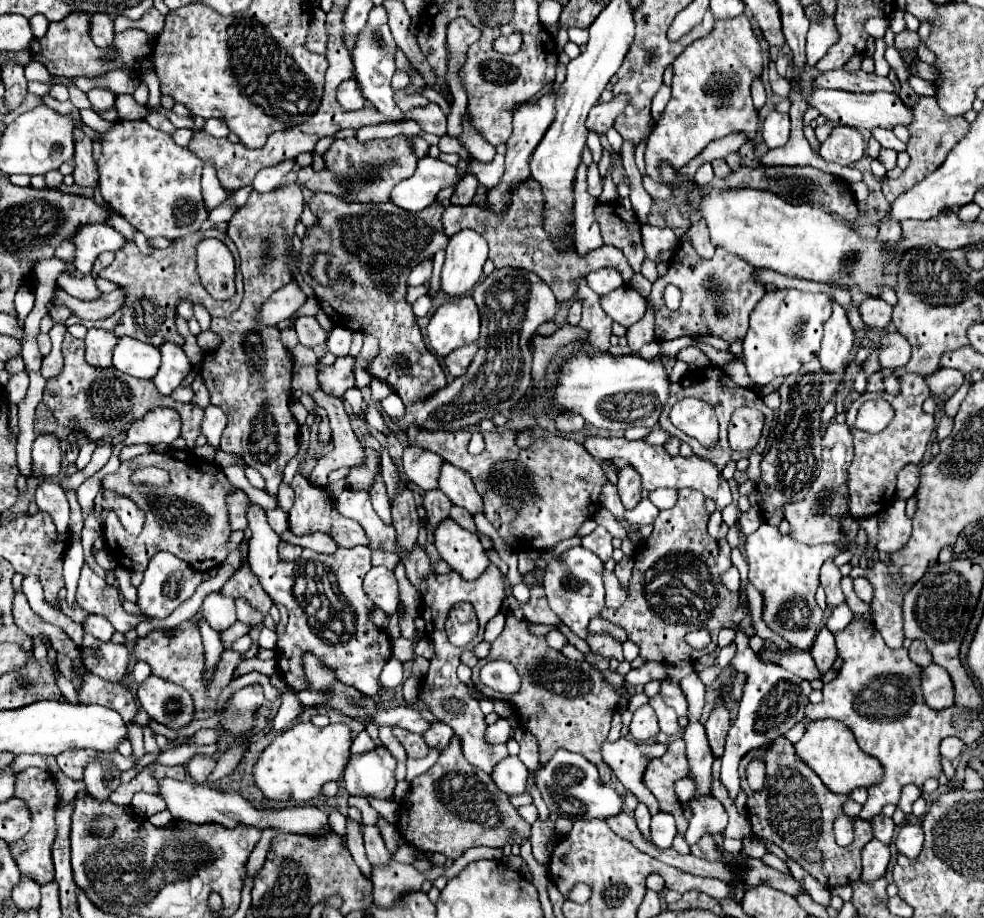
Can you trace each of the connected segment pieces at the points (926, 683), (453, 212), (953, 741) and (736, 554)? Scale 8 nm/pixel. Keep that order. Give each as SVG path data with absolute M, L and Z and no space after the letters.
M930 664L922 668L922 692L924 692L924 700L934 710L942 710L954 704L952 680L948 672L938 664Z
M532 178L522 182L510 196L512 196L512 204L508 206L508 212L504 216L496 216L488 208L480 208L474 204L446 206L444 214L442 214L442 226L444 226L446 236L452 238L462 228L476 230L488 242L488 246L490 246L488 258L494 262L496 268L512 266L512 268L524 268L524 270L538 274L552 288L558 302L566 302L574 296L580 276L602 270L602 268L618 270L630 288L634 288L638 294L648 298L652 284L642 274L636 274L630 268L628 260L622 256L622 252L618 248L602 246L602 248L598 248L598 252L590 252L584 258L580 258L576 254L576 250L570 250L566 254L554 252L554 244L550 244L550 236L546 236L546 230L542 228L542 188L538 188L538 184L534 184Z
M946 738L940 744L940 754L944 758L948 758L948 760L956 760L960 756L960 752L962 752L962 746L964 746L962 740L958 740L958 738Z
M732 548L732 564L740 570L740 576L742 576L742 586L740 586L740 592L742 596L746 598L746 580L748 580L748 564L746 564L746 558L742 554L740 548Z

